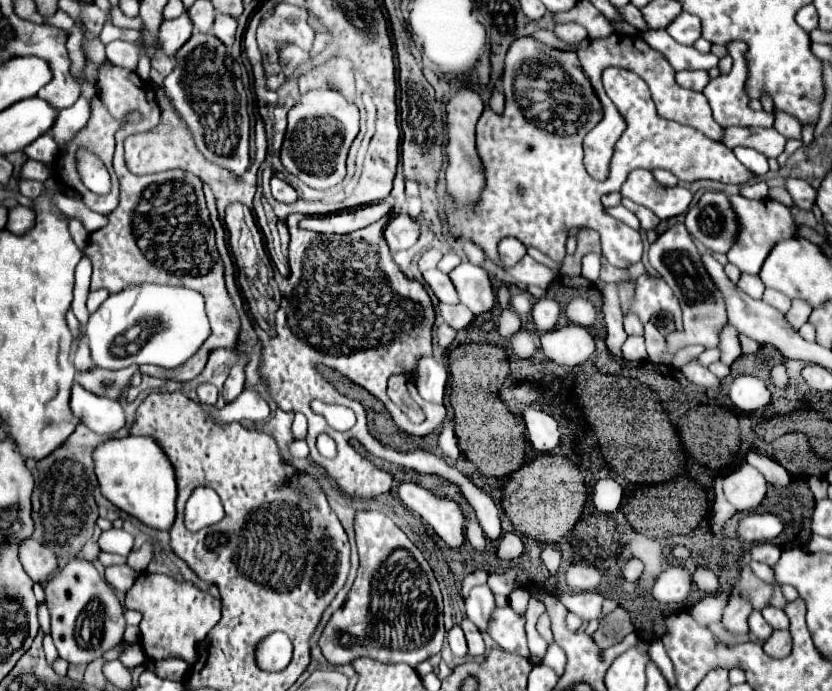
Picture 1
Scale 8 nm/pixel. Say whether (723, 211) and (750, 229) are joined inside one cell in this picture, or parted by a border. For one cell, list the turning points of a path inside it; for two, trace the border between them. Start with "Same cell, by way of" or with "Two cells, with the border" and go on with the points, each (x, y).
Two cells, with the border (726, 254), (737, 242), (740, 229), (739, 218), (735, 213), (734, 205), (731, 203), (730, 198)

